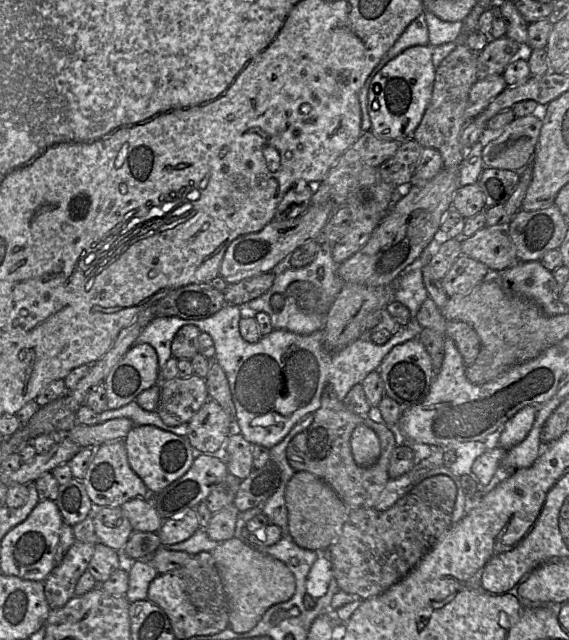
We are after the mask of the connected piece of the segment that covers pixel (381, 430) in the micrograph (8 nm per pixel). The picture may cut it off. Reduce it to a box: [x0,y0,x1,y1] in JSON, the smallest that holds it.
[286,386,400,508]

